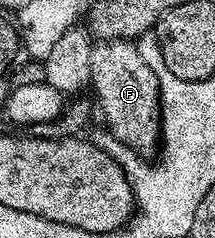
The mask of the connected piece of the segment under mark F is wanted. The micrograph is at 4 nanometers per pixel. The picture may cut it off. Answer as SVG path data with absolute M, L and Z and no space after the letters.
M131 39L96 40L89 55L90 88L99 96L103 117L111 128L110 136L140 155L147 155L161 141L161 106L158 77L141 59L136 42Z

